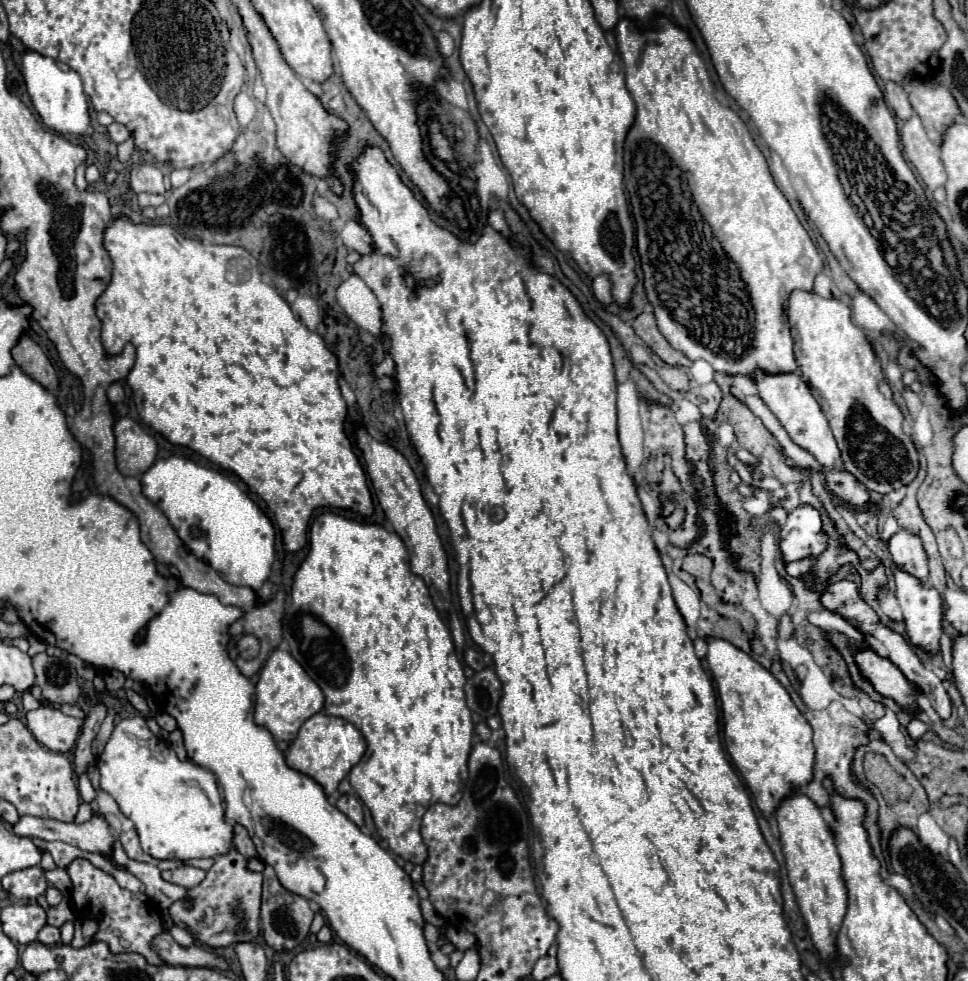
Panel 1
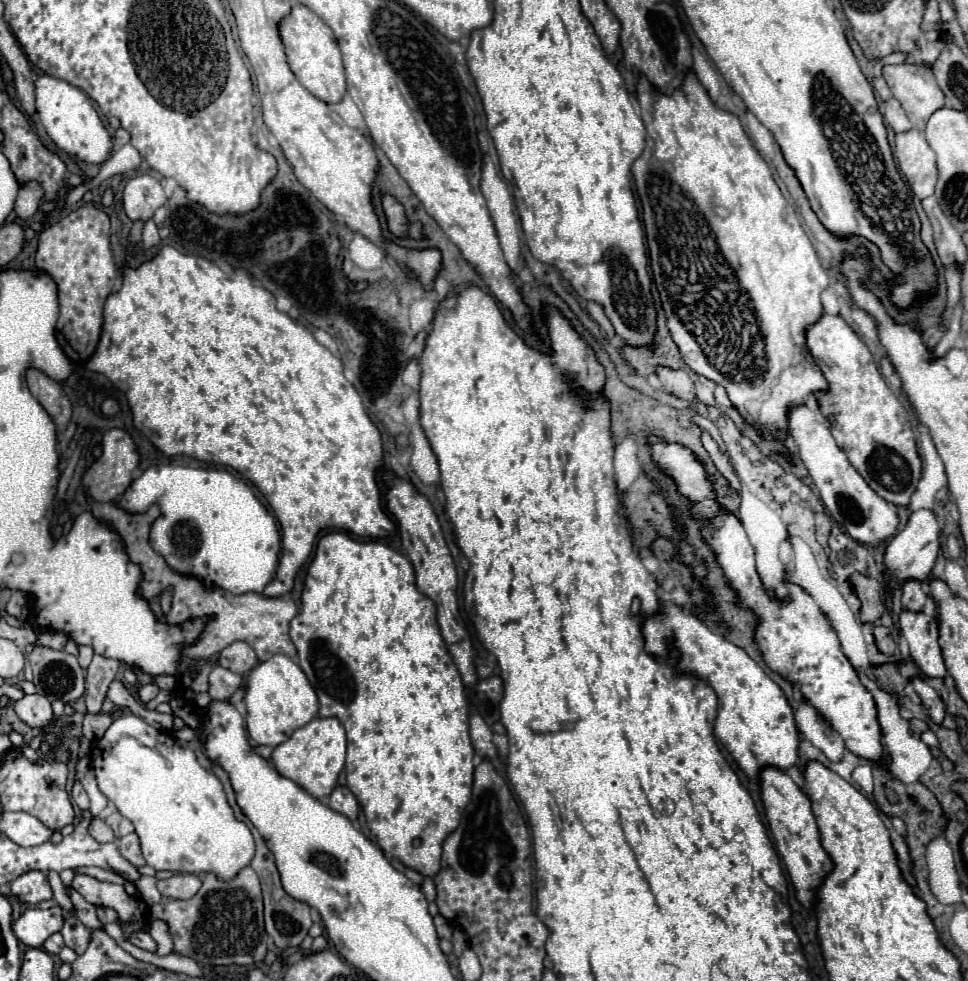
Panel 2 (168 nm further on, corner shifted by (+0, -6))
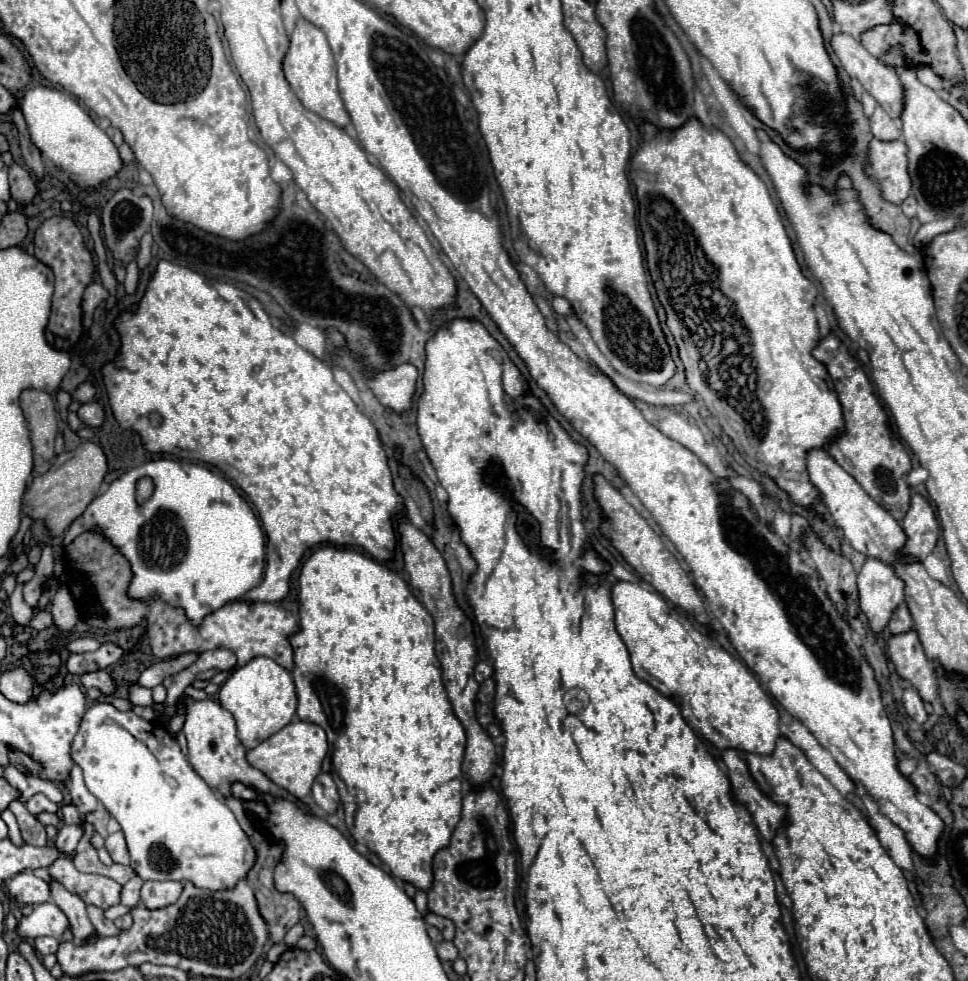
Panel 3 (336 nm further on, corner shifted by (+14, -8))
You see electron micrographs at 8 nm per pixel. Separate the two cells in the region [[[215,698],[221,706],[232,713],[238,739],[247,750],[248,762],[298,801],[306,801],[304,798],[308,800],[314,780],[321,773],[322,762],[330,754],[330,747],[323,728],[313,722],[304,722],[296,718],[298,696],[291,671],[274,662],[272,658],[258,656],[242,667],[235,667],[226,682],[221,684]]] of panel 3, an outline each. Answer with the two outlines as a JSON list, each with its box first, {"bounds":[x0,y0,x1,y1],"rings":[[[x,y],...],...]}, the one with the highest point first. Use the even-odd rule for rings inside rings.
[{"bounds":[215,656,298,751],"rings":[[[258,656],[258,658],[253,658],[242,667],[235,667],[226,682],[221,684],[219,693],[217,693],[215,698],[221,706],[232,713],[236,723],[238,739],[247,751],[256,748],[258,744],[282,730],[296,718],[298,696],[291,671],[286,670],[283,666],[274,662],[272,658],[266,656]]]},{"bounds":[246,718,330,801],"rings":[[[294,718],[290,724],[276,732],[270,738],[247,751],[246,759],[254,768],[258,768],[276,786],[282,788],[298,801],[310,798],[314,780],[321,773],[322,762],[330,754],[326,732],[313,722],[304,722]]]}]

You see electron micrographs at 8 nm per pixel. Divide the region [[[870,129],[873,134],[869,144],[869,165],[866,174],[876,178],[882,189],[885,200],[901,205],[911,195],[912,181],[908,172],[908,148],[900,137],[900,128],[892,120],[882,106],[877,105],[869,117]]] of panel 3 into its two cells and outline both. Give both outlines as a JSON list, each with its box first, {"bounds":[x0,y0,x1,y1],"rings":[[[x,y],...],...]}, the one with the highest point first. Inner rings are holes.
[{"bounds":[869,105,901,141],"rings":[[[877,105],[874,113],[869,117],[870,129],[873,137],[877,140],[889,141],[901,139],[900,128],[898,124],[892,120],[882,106]]]},{"bounds":[866,137,912,205],"rings":[[[872,137],[866,174],[880,183],[885,200],[901,205],[912,194],[905,141],[902,138],[882,141]]]}]

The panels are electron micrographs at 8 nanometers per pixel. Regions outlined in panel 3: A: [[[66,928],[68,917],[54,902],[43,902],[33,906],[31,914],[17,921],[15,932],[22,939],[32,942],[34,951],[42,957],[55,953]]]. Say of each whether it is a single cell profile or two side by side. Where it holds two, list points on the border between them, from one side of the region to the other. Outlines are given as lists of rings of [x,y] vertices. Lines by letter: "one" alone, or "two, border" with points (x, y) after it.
A: two, border (59, 940), (50, 935), (39, 935), (31, 941)

